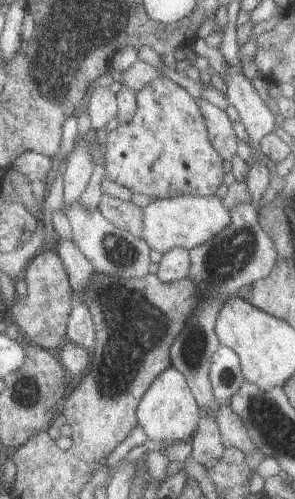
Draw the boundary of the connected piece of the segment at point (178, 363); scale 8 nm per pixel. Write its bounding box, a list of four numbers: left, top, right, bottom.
[168,203,276,418]

